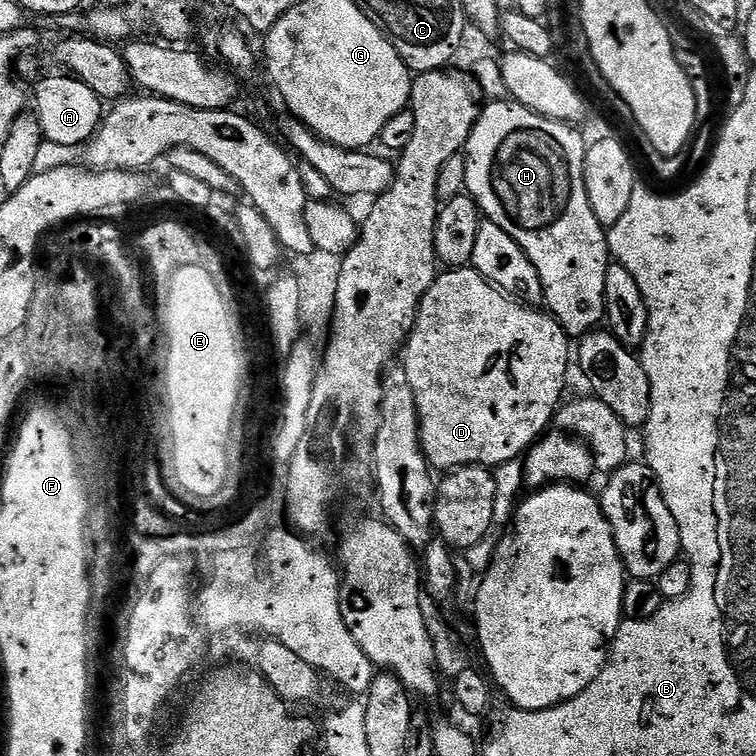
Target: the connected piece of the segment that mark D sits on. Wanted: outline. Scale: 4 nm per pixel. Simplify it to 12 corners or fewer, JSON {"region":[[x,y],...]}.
{"region":[[469,266],[402,352],[433,469],[549,431],[570,337]]}

